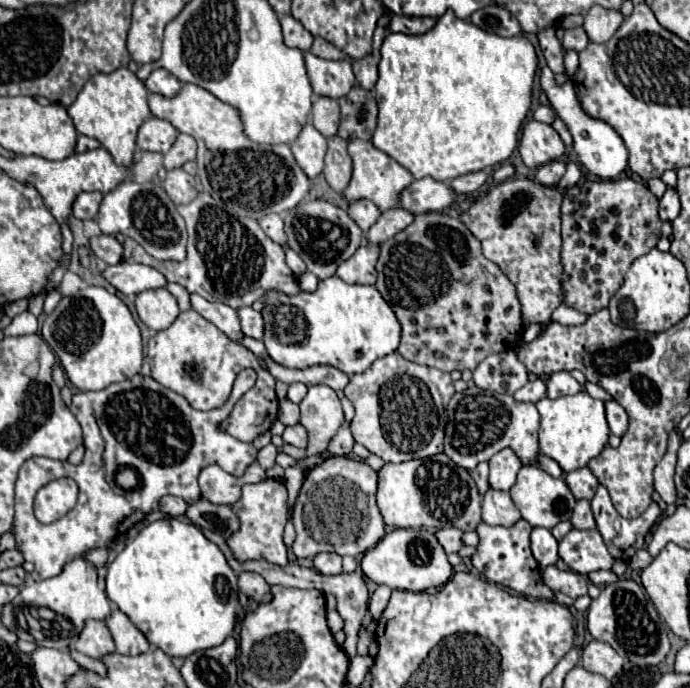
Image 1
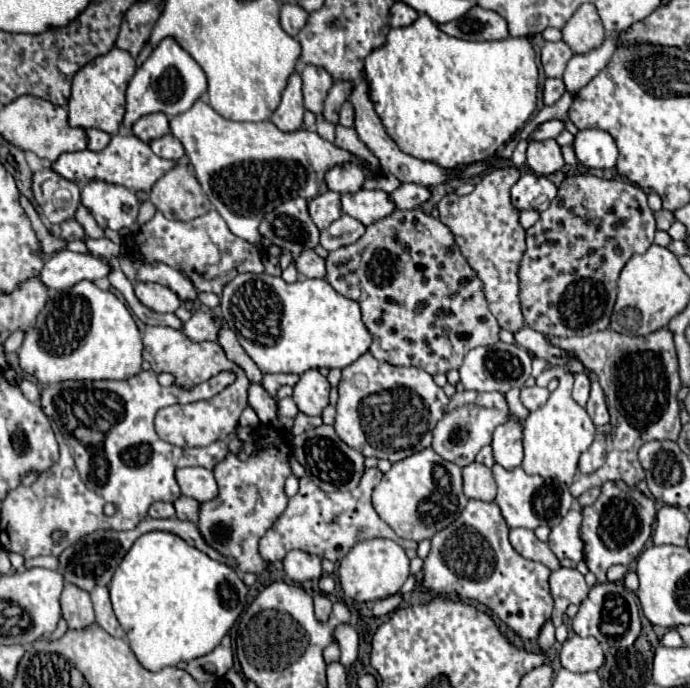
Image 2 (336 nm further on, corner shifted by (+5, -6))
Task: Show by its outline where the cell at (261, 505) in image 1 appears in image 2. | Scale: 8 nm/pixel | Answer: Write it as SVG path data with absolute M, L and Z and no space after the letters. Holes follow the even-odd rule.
M261 425L259 429L255 429L255 443L257 443L257 451L247 459L241 461L237 459L233 453L227 455L225 461L221 461L213 473L215 473L215 481L219 485L219 495L213 501L201 503L199 509L199 531L203 535L203 539L215 547L219 553L223 553L225 557L233 559L237 563L237 569L241 573L255 573L261 575L269 563L259 555L259 539L275 525L275 519L279 519L279 515L285 511L289 497L285 495L285 479L291 475L289 469L289 443L283 439L283 435L279 435L281 431L277 431L275 427L267 427Z

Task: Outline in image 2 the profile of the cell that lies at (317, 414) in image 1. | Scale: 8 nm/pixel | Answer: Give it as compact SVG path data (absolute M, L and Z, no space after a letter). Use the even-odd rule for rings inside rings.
M305 371L293 387L293 401L305 415L321 415L329 405L329 381L319 371Z

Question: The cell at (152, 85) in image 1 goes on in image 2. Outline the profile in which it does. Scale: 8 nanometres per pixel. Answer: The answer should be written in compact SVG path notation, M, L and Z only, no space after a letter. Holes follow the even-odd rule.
M163 39L151 57L137 69L133 79L127 87L127 113L123 119L123 127L131 127L139 117L157 113L159 109L165 109L167 117L179 115L187 111L207 89L207 79L203 69L185 53L173 39Z

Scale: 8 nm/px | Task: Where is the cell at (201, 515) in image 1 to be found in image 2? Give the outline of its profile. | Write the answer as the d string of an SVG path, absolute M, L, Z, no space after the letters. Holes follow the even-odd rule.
M183 495L173 505L177 509L177 519L187 519L187 521L193 521L193 523L199 521L199 501Z

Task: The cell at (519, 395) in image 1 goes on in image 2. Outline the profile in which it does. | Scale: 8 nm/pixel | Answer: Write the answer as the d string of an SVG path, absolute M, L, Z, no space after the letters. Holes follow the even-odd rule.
M523 387L521 389L521 401L529 411L535 411L549 399L549 389L547 387Z

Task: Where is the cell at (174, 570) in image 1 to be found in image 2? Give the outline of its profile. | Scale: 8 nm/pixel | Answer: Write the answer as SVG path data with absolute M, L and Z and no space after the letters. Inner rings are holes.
M167 531L145 533L133 543L121 565L115 569L109 593L117 621L131 643L131 651L147 671L159 671L167 665L177 665L211 653L233 627L247 603L247 587L231 567L207 557Z

